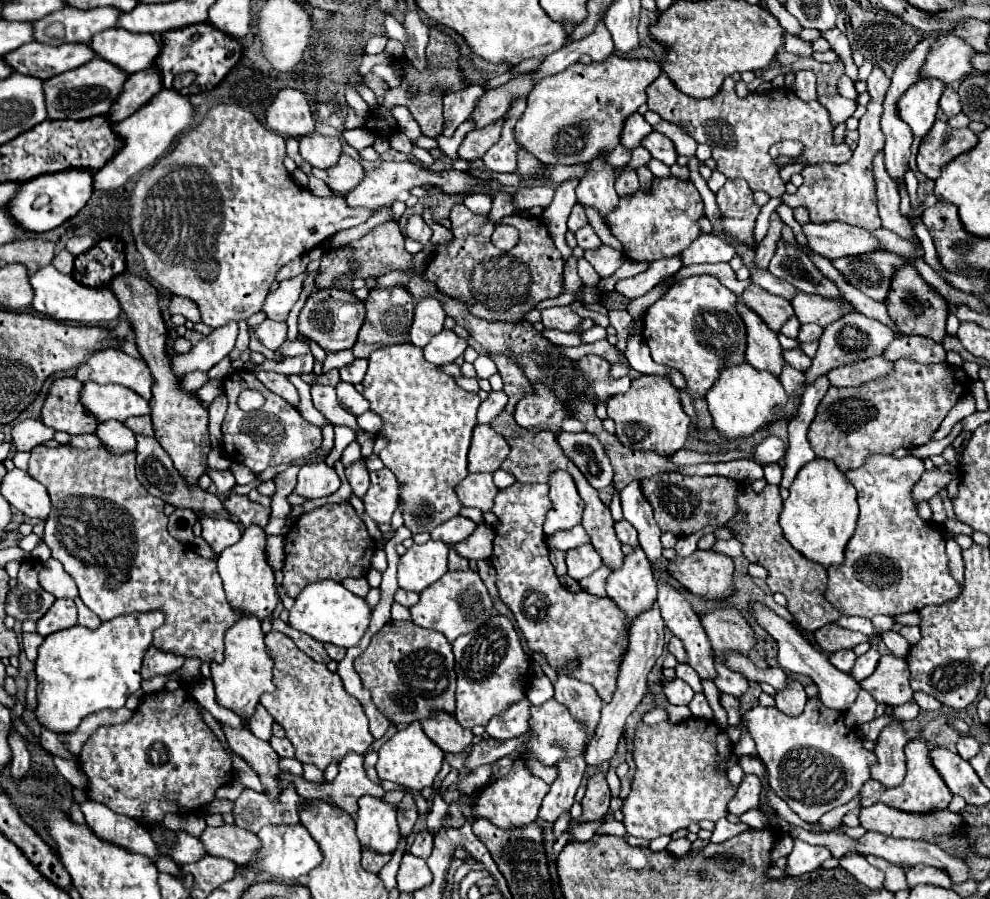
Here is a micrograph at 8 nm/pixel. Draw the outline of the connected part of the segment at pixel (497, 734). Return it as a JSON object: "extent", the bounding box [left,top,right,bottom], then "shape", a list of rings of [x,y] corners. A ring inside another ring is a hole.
{"extent":[487,697,531,739],"shape":[[[525,697],[521,701],[511,703],[503,713],[495,715],[487,723],[487,733],[493,739],[511,739],[529,731],[529,709],[531,701]]]}

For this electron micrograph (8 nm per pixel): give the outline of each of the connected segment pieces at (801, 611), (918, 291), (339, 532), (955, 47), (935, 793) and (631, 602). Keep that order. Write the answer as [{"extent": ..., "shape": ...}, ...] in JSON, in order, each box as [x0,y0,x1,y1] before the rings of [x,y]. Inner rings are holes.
[{"extent":[737,485,841,631],"shape":[[[745,485],[745,491],[741,491],[741,499],[737,499],[739,511],[745,511],[747,517],[737,527],[737,539],[743,543],[743,553],[751,563],[759,563],[767,569],[767,587],[773,593],[783,593],[787,597],[787,609],[795,617],[795,621],[805,631],[817,631],[819,627],[833,623],[841,617],[841,611],[837,611],[833,605],[825,599],[827,589],[827,569],[819,563],[811,563],[795,551],[789,541],[783,535],[783,529],[779,525],[779,513],[783,509],[783,501],[779,495],[777,485],[767,485],[761,495],[751,493],[751,487]]]},{"extent":[885,263,949,341],"shape":[[[905,263],[895,271],[885,303],[889,317],[897,323],[903,335],[923,335],[933,341],[941,341],[945,337],[945,321],[949,315],[949,305],[941,297],[941,293],[937,293],[911,263]]]},{"extent":[283,503,375,597],"shape":[[[349,503],[323,505],[311,513],[303,513],[285,535],[285,563],[283,563],[283,589],[289,597],[297,597],[309,583],[323,579],[365,577],[371,569],[375,541],[369,537],[365,523],[357,517]]]},{"extent":[921,35,973,85],"shape":[[[941,35],[931,47],[925,67],[921,69],[923,77],[937,77],[951,85],[973,73],[973,47],[957,35]]]},{"extent":[861,737,951,813],"shape":[[[915,737],[905,745],[905,755],[907,755],[907,777],[903,781],[903,787],[895,787],[889,791],[875,791],[875,781],[869,779],[867,785],[861,789],[861,805],[873,805],[873,803],[885,803],[889,807],[897,807],[901,811],[909,811],[909,813],[925,813],[931,811],[935,807],[945,809],[951,801],[951,791],[945,785],[943,777],[939,775],[939,771],[933,767],[931,759],[931,747],[927,743],[927,739],[923,737]]]},{"extent":[607,547,657,621],"shape":[[[635,547],[619,571],[607,577],[607,595],[627,613],[627,621],[649,609],[657,599],[657,585],[651,565],[641,547]]]}]

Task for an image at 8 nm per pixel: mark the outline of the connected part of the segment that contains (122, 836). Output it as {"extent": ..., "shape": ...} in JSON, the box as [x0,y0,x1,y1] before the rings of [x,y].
{"extent":[81,801,159,861],"shape":[[[85,801],[81,805],[81,811],[85,813],[87,825],[103,841],[111,841],[133,853],[147,855],[153,861],[157,859],[159,851],[151,839],[151,833],[138,821],[119,815],[111,811],[107,805],[101,805],[95,801]]]}

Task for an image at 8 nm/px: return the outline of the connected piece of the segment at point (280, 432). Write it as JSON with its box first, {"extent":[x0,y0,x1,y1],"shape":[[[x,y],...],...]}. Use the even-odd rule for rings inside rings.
{"extent":[223,371,321,473],"shape":[[[249,371],[233,373],[223,381],[225,395],[229,399],[229,409],[223,421],[223,449],[227,449],[227,455],[235,463],[243,463],[249,467],[253,473],[261,473],[267,467],[279,467],[279,465],[289,465],[301,457],[307,457],[311,451],[315,451],[321,445],[321,429],[313,423],[309,423],[299,409],[289,405],[283,397],[277,393],[269,391],[257,377]],[[245,389],[255,389],[265,397],[265,403],[261,409],[245,413],[239,409],[237,399],[239,393]]]}

